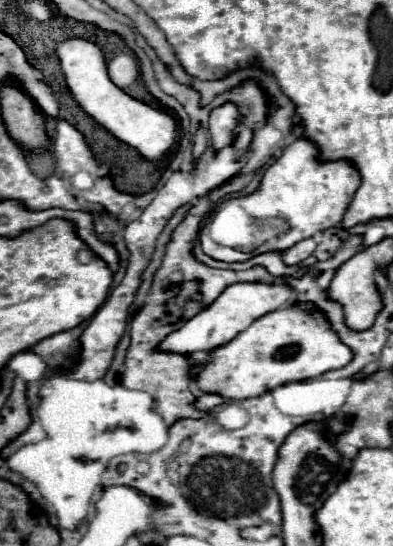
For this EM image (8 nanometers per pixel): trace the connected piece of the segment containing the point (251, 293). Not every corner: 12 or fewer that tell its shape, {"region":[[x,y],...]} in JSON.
{"region":[[234,283],[162,341],[184,355],[230,343],[290,307],[288,283]]}

